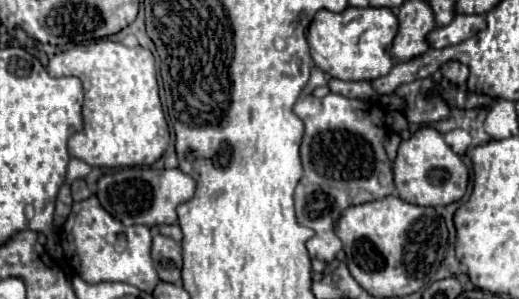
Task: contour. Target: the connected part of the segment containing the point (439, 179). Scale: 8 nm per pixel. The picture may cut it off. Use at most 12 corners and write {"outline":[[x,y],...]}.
{"outline":[[420,127],[400,143],[398,197],[450,205],[468,185],[466,165],[442,133]]}

